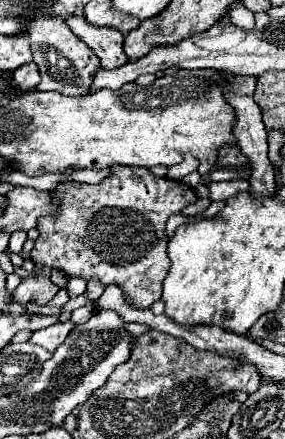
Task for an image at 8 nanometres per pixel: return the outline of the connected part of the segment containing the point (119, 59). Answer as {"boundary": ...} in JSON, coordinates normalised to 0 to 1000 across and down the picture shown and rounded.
{"boundary":[[[235,39],[235,57],[340,121],[361,157],[411,157],[453,139],[432,121],[432,80],[418,71],[333,62],[291,39]]]}

